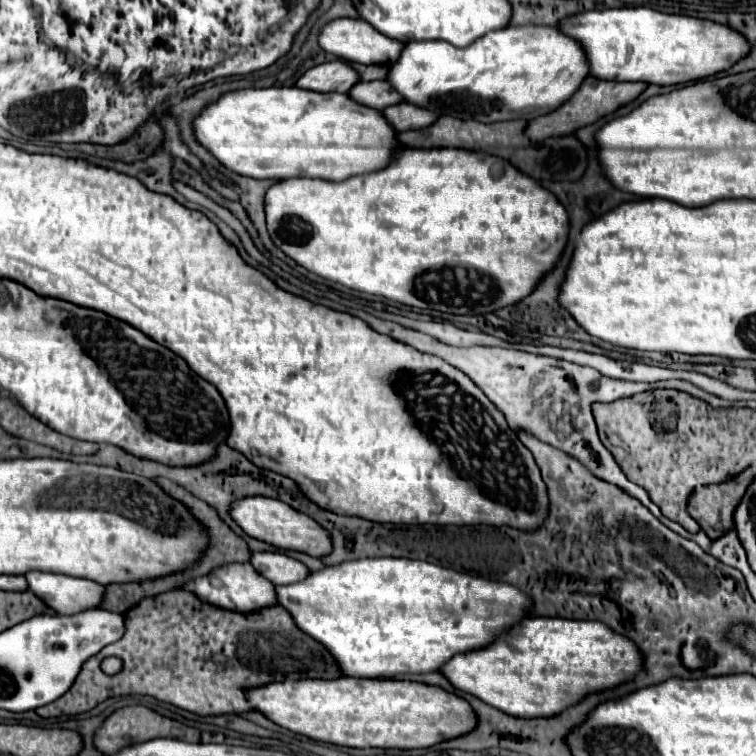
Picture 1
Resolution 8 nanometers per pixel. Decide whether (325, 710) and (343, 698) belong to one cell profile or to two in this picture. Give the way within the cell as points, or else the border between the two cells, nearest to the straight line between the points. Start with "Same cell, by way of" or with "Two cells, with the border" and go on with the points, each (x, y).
Same cell, by way of (335, 706)

